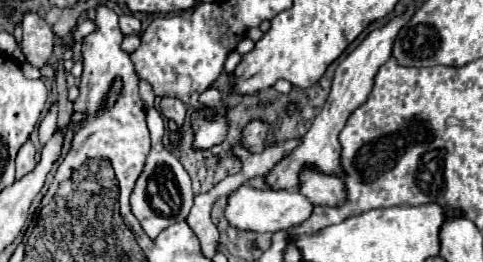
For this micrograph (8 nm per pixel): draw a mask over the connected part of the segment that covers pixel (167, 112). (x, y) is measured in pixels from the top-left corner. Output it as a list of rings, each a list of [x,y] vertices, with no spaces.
[[[162,98],[160,112],[164,118],[174,120],[178,124],[178,128],[182,128],[186,122],[186,106],[178,98]]]

